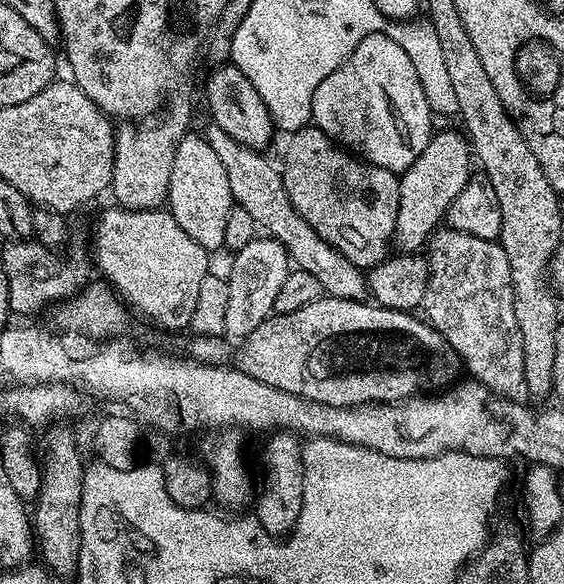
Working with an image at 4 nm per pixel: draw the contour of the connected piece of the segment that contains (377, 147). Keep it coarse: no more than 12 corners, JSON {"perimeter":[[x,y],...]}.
{"perimeter":[[360,39],[312,95],[313,124],[399,175],[428,147],[408,51]]}

